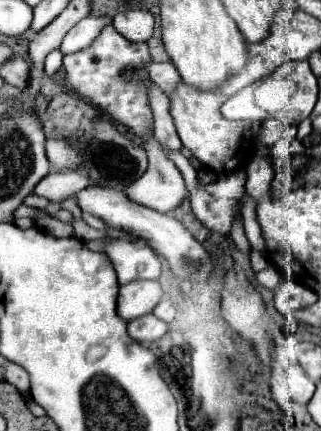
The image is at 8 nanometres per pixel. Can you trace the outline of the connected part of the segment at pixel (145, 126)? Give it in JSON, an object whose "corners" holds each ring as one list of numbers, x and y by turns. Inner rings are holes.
{"corners":[[106,26,102,34,84,50,66,54,64,56,64,80,68,88,78,94,80,98,88,98,88,102,106,114,110,114,116,122,126,126,132,134,138,138,154,138,154,118,150,110,150,98,146,82,148,72,146,66,152,62,152,56,148,52,148,44,136,44,126,42,126,38,120,38,114,26]]}

